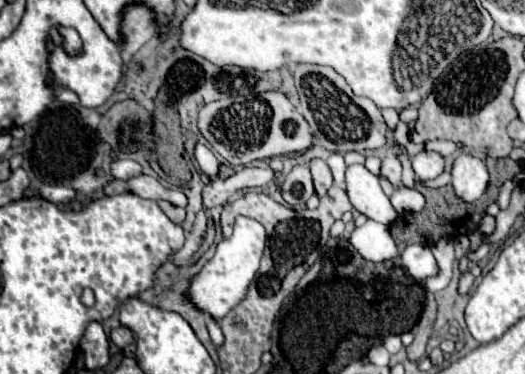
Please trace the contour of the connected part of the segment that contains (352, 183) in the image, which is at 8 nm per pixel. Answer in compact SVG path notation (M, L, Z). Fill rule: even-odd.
M350 165L346 169L346 193L352 207L368 219L380 221L384 225L392 225L396 221L398 211L384 195L380 179L364 165Z

